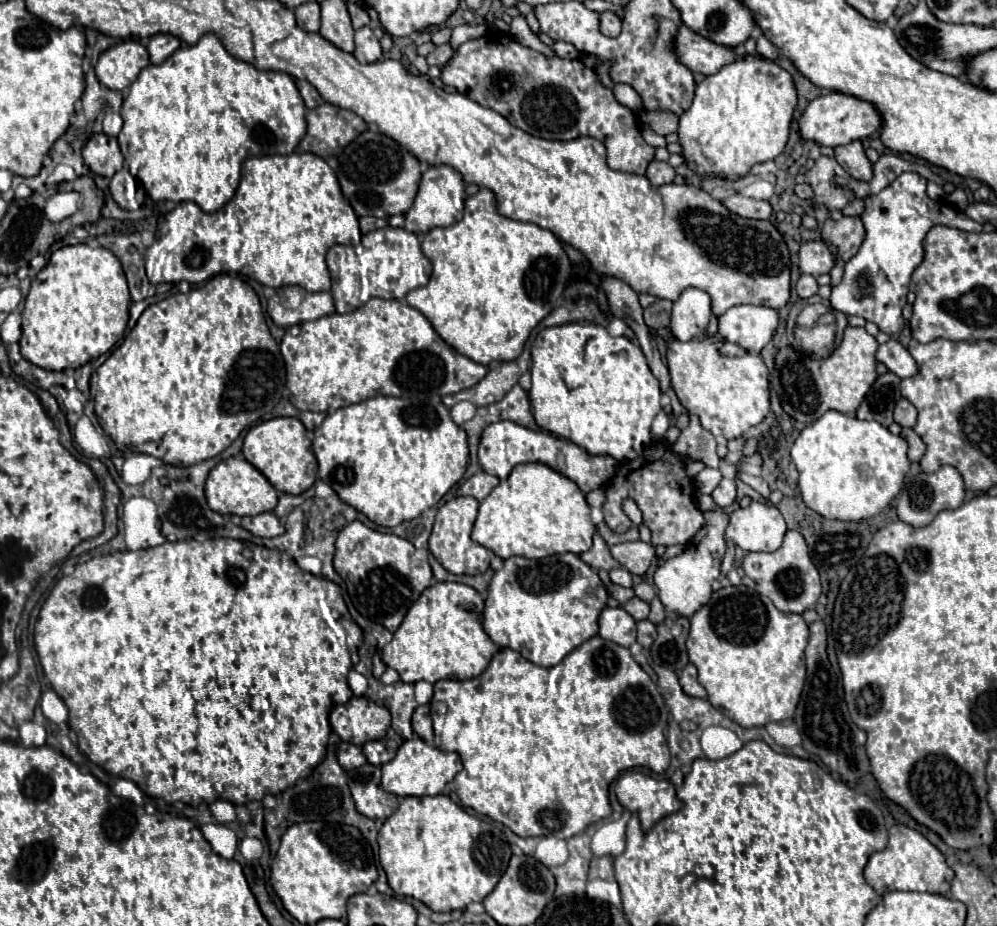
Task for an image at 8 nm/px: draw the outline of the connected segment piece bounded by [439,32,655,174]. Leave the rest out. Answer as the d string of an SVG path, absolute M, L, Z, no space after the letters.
M491 32L461 44L451 62L441 68L439 78L477 104L499 112L515 128L531 136L575 140L587 134L597 138L607 148L607 166L613 170L645 174L647 164L653 160L655 148L643 142L635 114L621 106L581 60L549 58L521 46L509 34Z

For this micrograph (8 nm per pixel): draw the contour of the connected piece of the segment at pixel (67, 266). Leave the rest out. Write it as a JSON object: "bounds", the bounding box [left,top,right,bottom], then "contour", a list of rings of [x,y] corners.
{"bounds":[20,244,131,370],"contour":[[[87,244],[63,246],[55,250],[45,268],[33,278],[31,290],[25,299],[20,352],[25,360],[43,370],[65,370],[85,366],[89,360],[99,358],[111,350],[123,336],[129,320],[131,296],[127,280],[117,256],[107,248],[91,248]]]}

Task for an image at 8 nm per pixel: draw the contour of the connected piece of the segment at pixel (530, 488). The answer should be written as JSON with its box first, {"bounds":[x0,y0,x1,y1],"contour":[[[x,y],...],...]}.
{"bounds":[471,464,595,560],"contour":[[[519,464],[513,468],[507,480],[503,480],[481,504],[479,514],[471,532],[471,538],[495,552],[499,558],[507,560],[511,556],[523,558],[545,558],[553,554],[583,554],[591,546],[591,538],[595,534],[595,524],[591,522],[591,508],[585,502],[585,496],[577,488],[575,482],[557,474],[545,464]]]}

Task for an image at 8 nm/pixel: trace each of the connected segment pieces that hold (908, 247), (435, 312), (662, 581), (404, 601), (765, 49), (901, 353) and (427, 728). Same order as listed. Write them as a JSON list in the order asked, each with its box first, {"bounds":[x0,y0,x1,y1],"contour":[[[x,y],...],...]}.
[{"bounds":[831,172,981,334],"contour":[[[905,172],[897,176],[885,190],[865,198],[865,210],[859,216],[865,226],[865,240],[859,252],[845,264],[839,286],[831,290],[831,306],[849,316],[861,316],[875,322],[881,332],[897,334],[903,326],[901,308],[907,304],[909,280],[923,258],[923,238],[937,226],[961,228],[965,232],[981,232],[981,224],[967,218],[957,208],[931,200],[925,192],[927,180],[919,174]]]},{"bounds":[407,188,571,364],"contour":[[[485,188],[465,200],[461,222],[427,232],[421,250],[431,260],[433,274],[427,286],[407,294],[407,304],[419,310],[451,348],[479,364],[517,358],[531,330],[557,308],[571,272],[553,232],[501,216],[493,192]]]},{"bounds":[653,508,729,618],"contour":[[[721,508],[703,514],[705,514],[705,526],[695,534],[695,538],[687,544],[687,548],[679,556],[665,560],[665,564],[661,564],[659,570],[655,570],[653,574],[657,596],[663,608],[667,612],[675,612],[685,618],[691,618],[701,606],[705,606],[705,602],[709,602],[711,584],[719,576],[721,558],[725,554],[725,528],[729,524],[729,516]]]},{"bounds":[333,520,433,632],"contour":[[[359,520],[345,526],[337,536],[337,552],[333,558],[335,572],[343,578],[353,606],[367,620],[395,632],[411,604],[433,582],[433,572],[427,562],[417,562],[415,546],[395,534],[381,534],[367,528]]]},{"bounds":[757,34,777,60],"contour":[[[761,34],[761,36],[757,36],[757,52],[759,52],[763,58],[767,58],[767,60],[769,60],[769,58],[773,60],[773,58],[777,56],[775,46],[773,46],[773,44],[763,36],[763,34]]]},{"bounds":[877,340,919,378],"contour":[[[889,340],[885,344],[879,346],[877,352],[877,360],[883,362],[893,374],[897,374],[899,378],[909,378],[915,376],[919,372],[917,362],[913,360],[913,356],[907,352],[907,348],[903,348],[897,340]]]},{"bounds":[413,706,433,744],"contour":[[[417,706],[417,710],[413,712],[413,732],[427,744],[433,744],[433,724],[429,716],[429,706]]]}]

